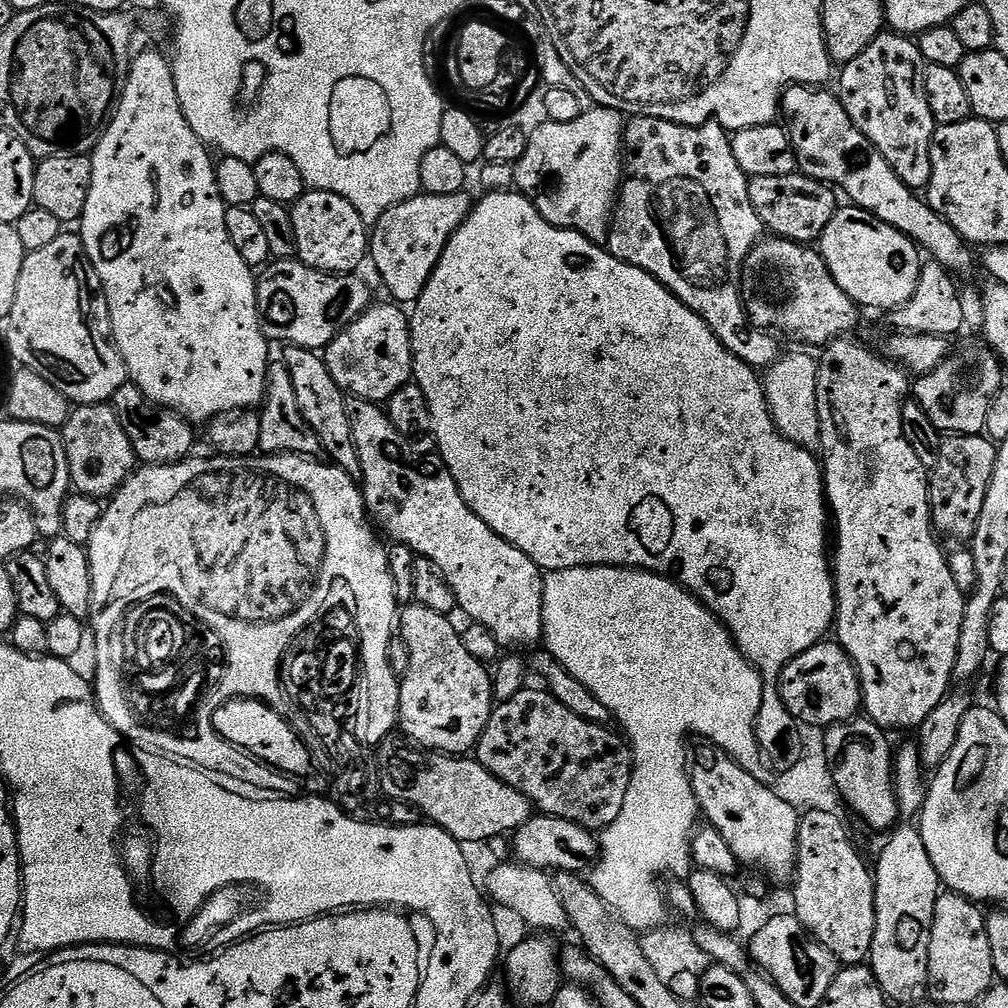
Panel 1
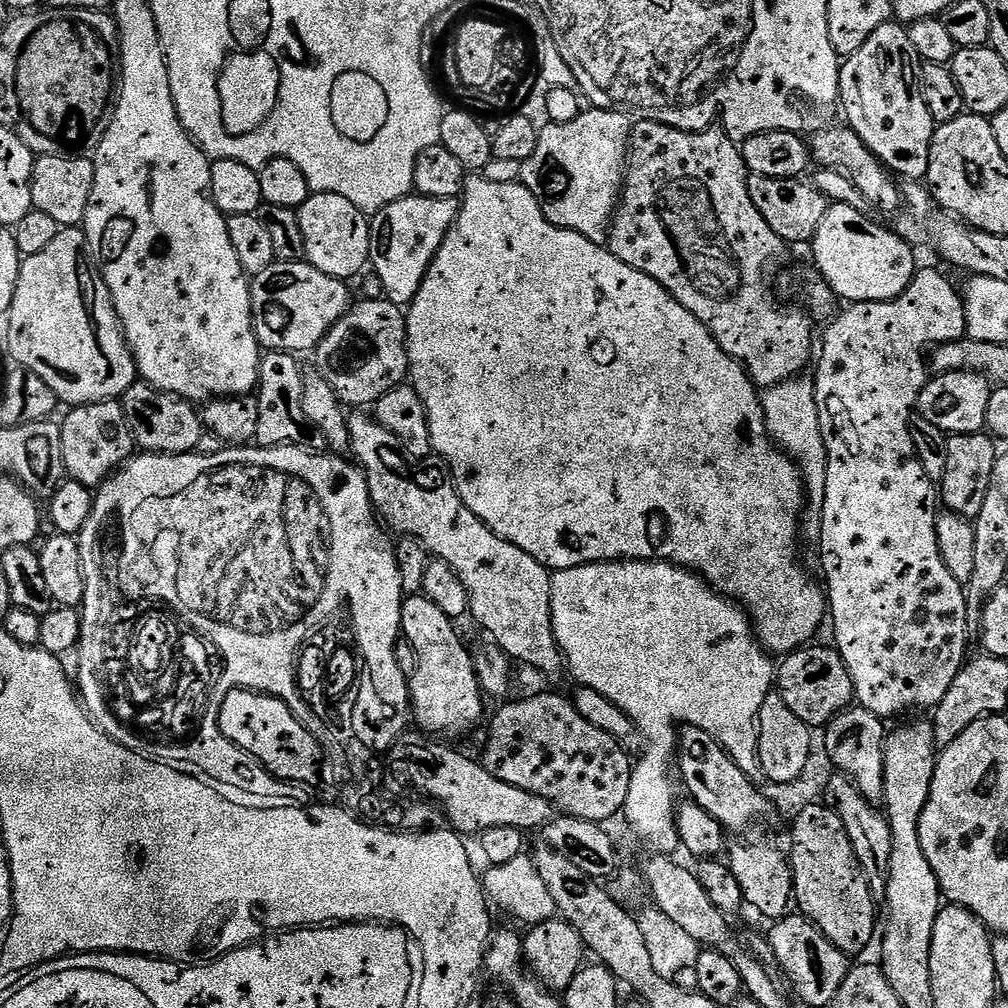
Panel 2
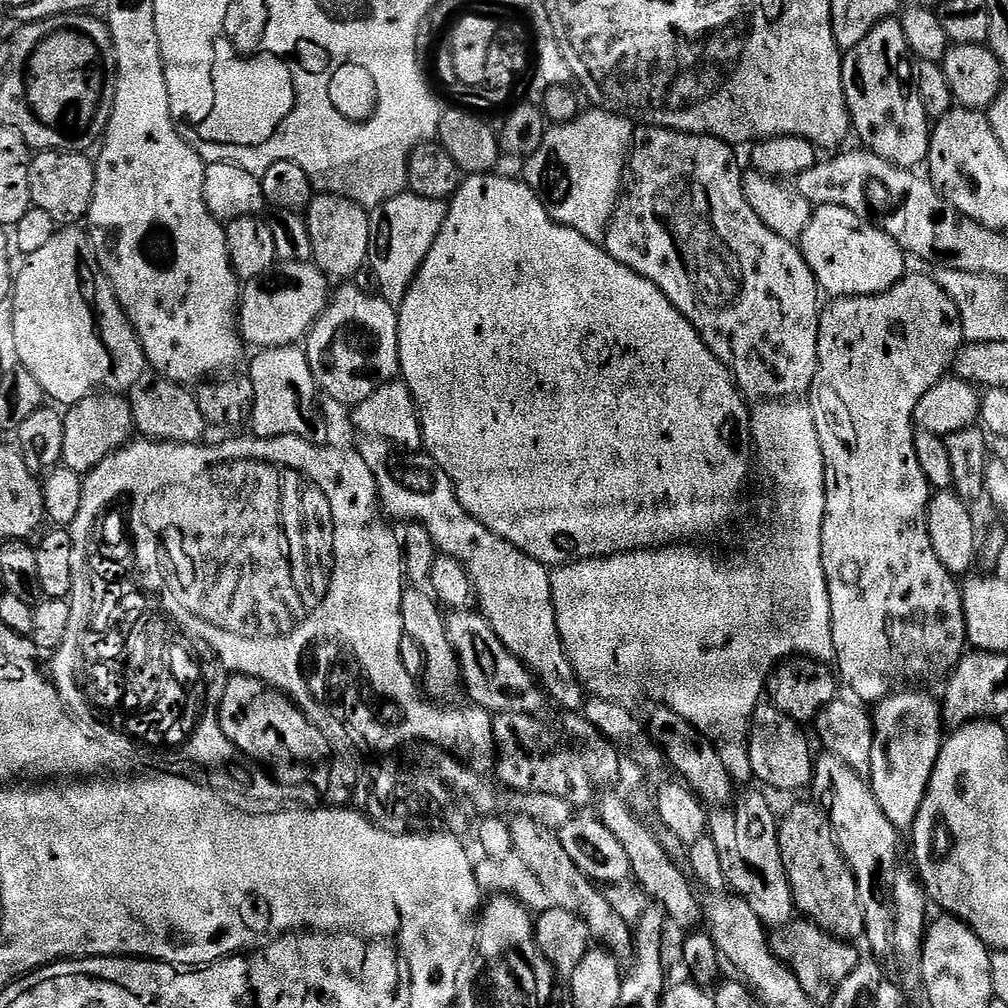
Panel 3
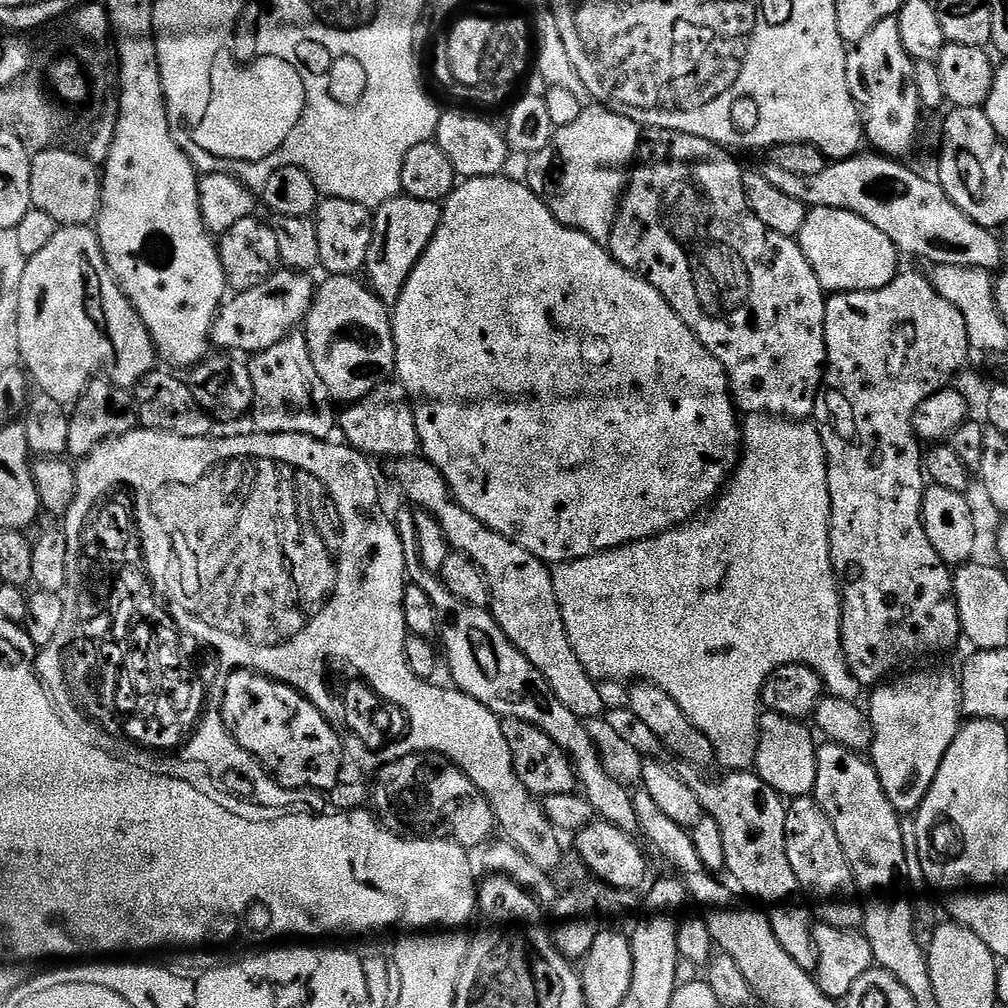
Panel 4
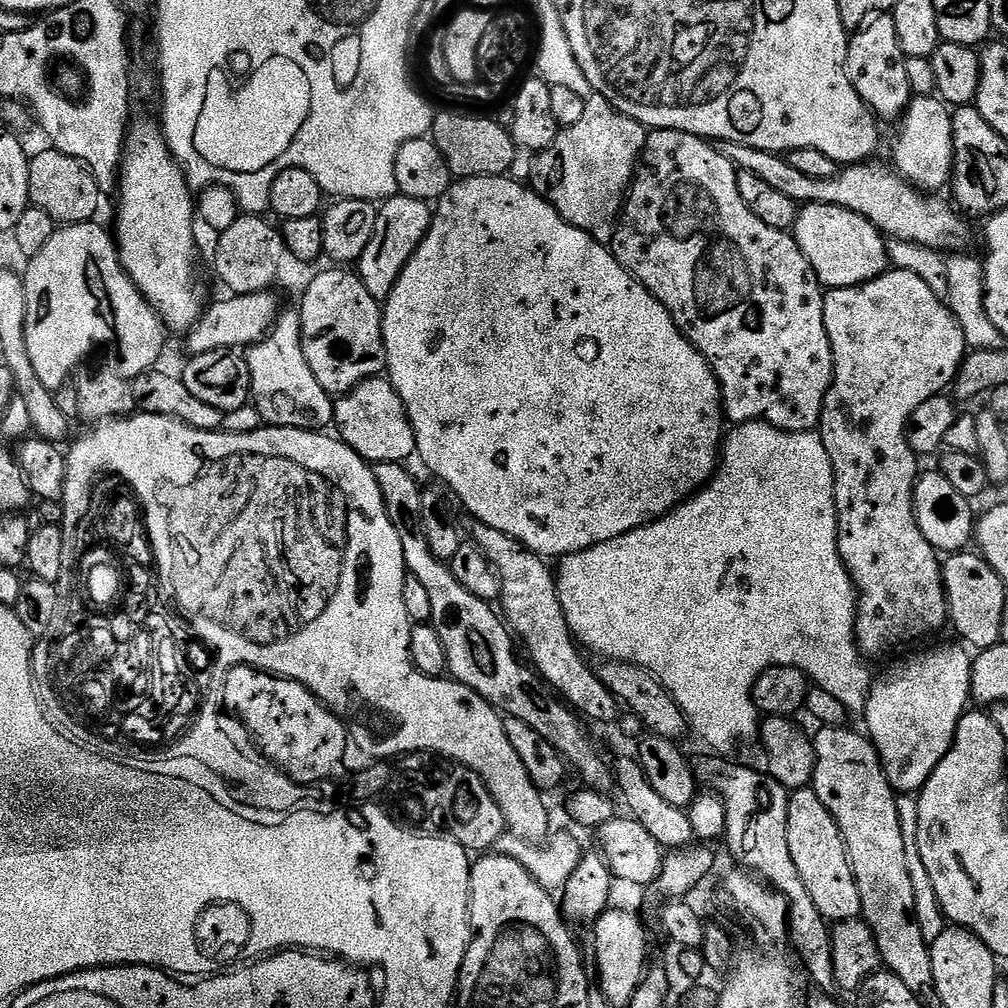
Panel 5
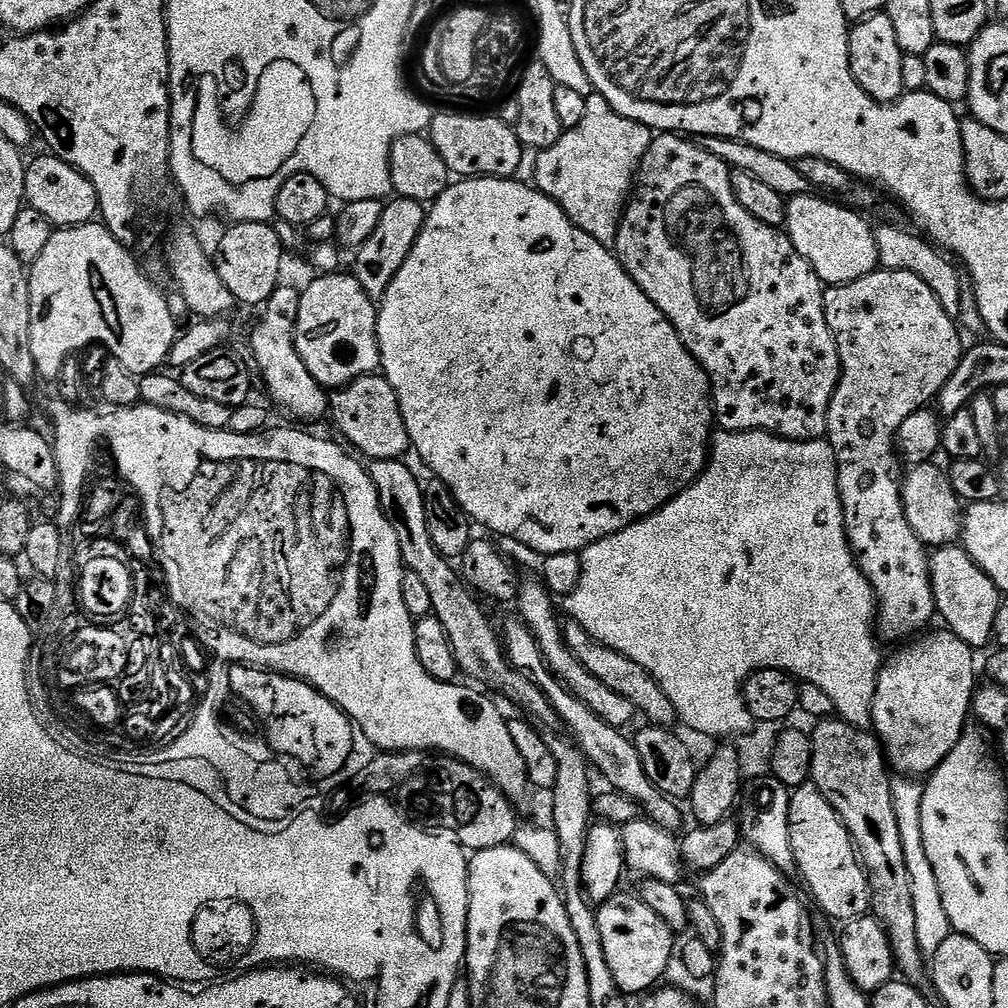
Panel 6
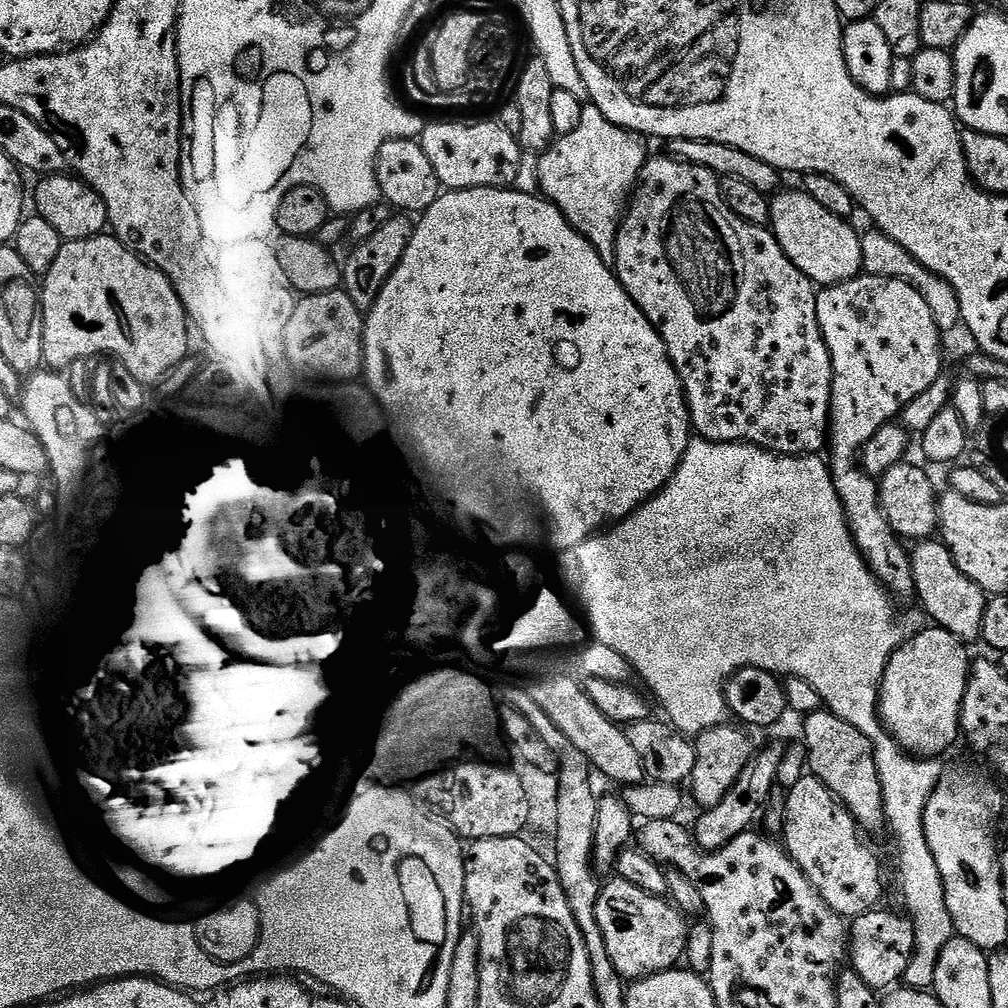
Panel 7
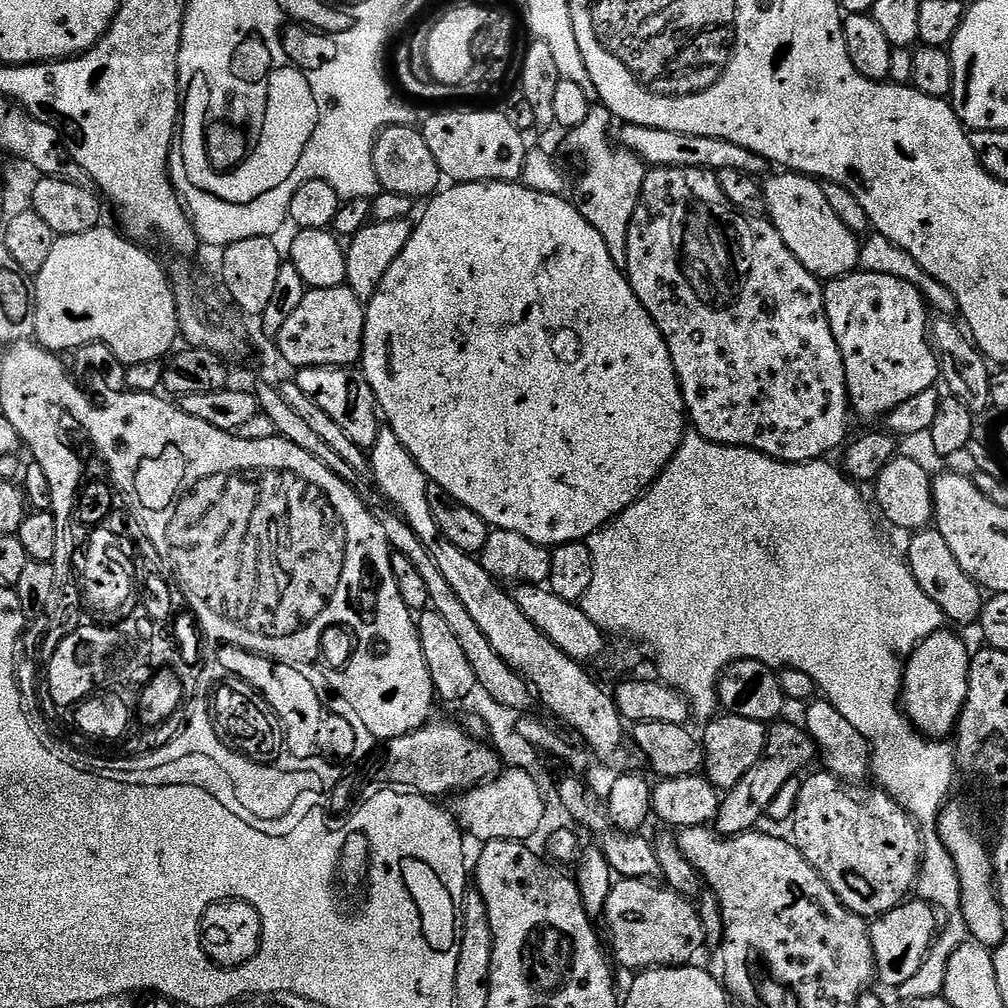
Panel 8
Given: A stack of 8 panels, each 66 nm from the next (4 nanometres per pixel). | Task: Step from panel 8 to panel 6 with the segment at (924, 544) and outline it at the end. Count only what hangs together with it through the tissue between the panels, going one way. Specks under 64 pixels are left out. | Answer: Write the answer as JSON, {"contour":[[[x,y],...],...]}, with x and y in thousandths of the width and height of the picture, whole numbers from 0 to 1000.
{"contour":[[[938,542],[930,544],[924,549],[921,557],[922,571],[925,574],[925,589],[929,598],[929,606],[932,614],[937,614],[936,622],[939,626],[945,627],[954,637],[958,637],[965,645],[972,645],[981,638],[985,638],[986,613],[990,613],[990,601],[994,594],[991,583],[986,581],[986,577],[952,542]]]}

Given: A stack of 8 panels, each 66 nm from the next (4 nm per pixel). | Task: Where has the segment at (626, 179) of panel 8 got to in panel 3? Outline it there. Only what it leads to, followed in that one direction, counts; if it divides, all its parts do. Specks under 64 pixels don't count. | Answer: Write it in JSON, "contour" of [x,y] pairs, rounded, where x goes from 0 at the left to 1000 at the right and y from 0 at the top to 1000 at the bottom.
{"contour":[[[576,110],[565,121],[545,126],[538,145],[523,156],[518,175],[552,222],[569,227],[587,242],[598,243],[617,189],[629,123],[621,115],[586,110]]]}

